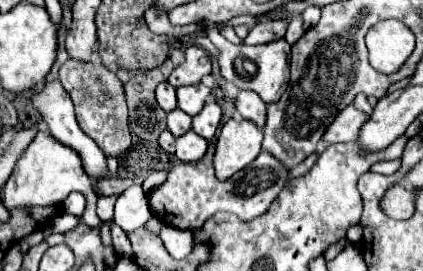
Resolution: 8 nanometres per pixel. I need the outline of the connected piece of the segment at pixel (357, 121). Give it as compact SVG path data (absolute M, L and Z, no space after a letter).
M349 105L327 127L323 139L327 143L347 143L347 141L355 141L359 137L359 129L361 129L361 125L363 125L365 119L367 119L365 113L361 113L353 105Z

